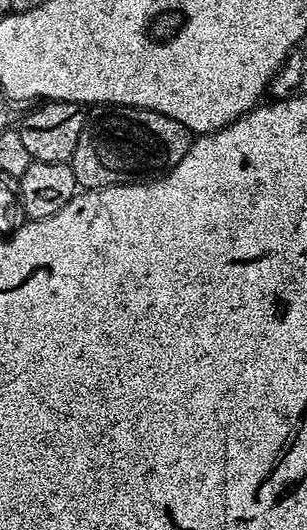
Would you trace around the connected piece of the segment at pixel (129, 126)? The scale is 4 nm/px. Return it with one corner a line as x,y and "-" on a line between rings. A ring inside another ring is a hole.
98,105
89,112
69,165
82,189
121,183
151,183
180,165
191,142
192,132
180,125
180,121
164,117
164,113
139,107

